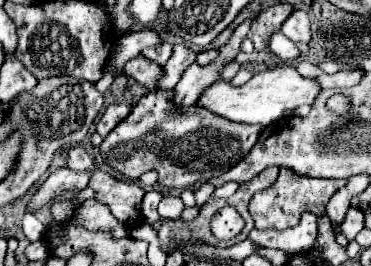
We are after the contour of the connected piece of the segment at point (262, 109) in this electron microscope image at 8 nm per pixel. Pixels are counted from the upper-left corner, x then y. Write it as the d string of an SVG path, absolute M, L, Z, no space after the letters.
M279 66L273 70L263 70L255 74L247 84L233 86L225 80L217 80L203 90L195 106L207 108L213 114L219 114L233 122L243 124L263 124L269 126L283 116L283 110L295 110L303 104L313 104L319 94L319 84L315 80L303 78L293 66Z

